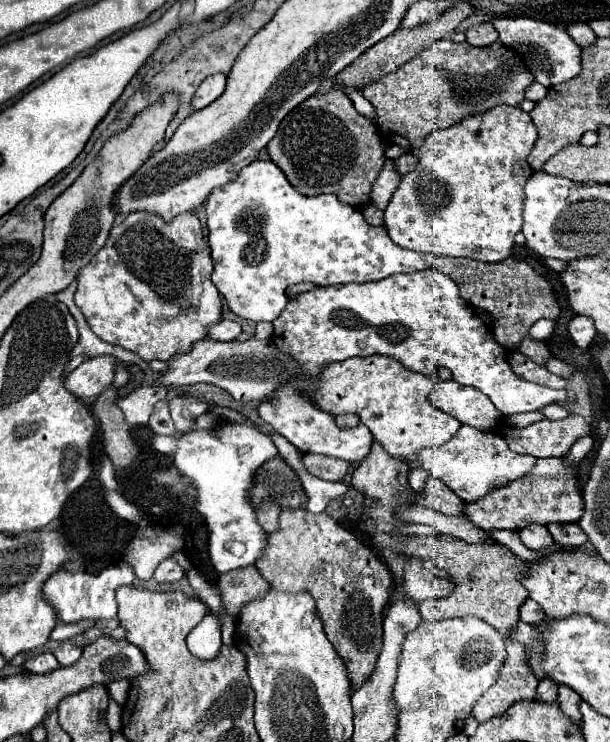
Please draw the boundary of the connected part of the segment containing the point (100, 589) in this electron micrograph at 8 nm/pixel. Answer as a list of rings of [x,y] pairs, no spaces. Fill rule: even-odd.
[[[118,563],[112,567],[106,567],[98,575],[90,573],[72,573],[72,571],[58,571],[54,573],[46,583],[44,583],[44,595],[46,599],[52,599],[52,605],[56,613],[60,615],[60,621],[72,623],[72,621],[82,621],[82,619],[110,619],[116,617],[118,613],[118,603],[116,603],[116,589],[122,585],[132,585],[136,579],[132,565],[128,563]]]

